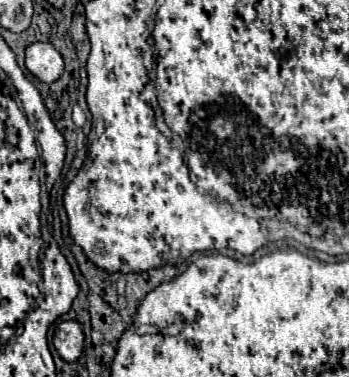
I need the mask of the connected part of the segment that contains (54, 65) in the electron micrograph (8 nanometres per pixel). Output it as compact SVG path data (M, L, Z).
M34 42L26 48L26 68L42 82L54 82L64 70L60 52L48 42Z

